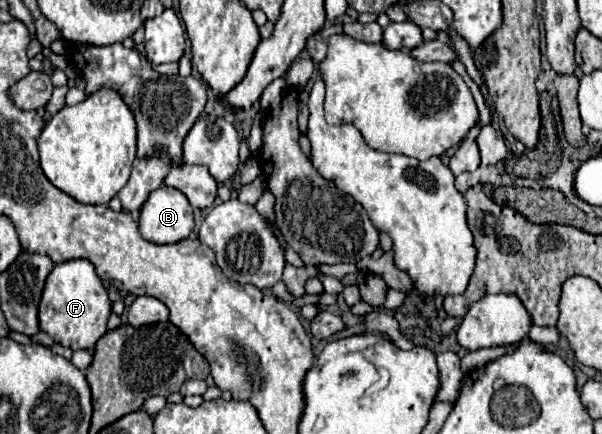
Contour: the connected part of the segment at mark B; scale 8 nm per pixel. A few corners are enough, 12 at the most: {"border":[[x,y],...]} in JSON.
{"border":[[168,186],[140,210],[140,234],[174,244],[194,230],[188,198]]}

